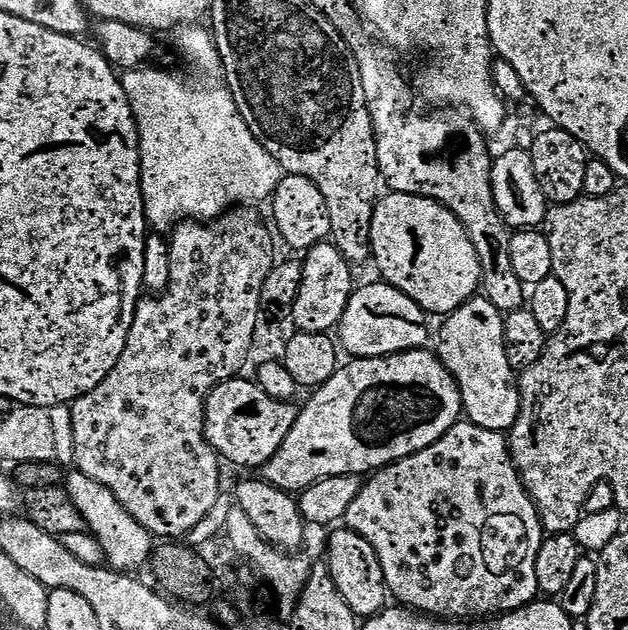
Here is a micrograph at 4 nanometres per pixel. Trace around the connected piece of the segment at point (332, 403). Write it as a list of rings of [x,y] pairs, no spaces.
[[[417,350],[393,356],[356,358],[348,363],[336,369],[330,382],[309,395],[312,397],[308,405],[299,409],[294,426],[278,454],[259,469],[259,479],[284,492],[299,494],[326,478],[379,472],[387,464],[426,450],[453,426],[461,423],[464,399],[455,378],[446,370],[439,355],[432,353],[431,356],[428,350]]]

